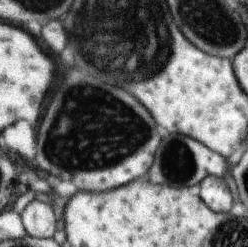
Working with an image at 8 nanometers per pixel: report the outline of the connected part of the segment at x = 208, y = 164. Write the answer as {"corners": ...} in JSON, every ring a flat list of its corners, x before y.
{"corners":[[166,135,161,138,162,147,158,147,158,155,154,155,154,167,148,171,148,179,154,185,168,185,168,187,197,186,208,175,222,178,231,165,231,160,220,157,202,143,198,143,185,135]]}

